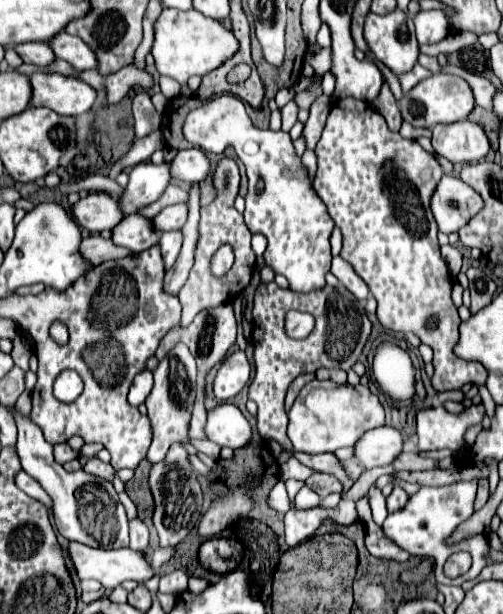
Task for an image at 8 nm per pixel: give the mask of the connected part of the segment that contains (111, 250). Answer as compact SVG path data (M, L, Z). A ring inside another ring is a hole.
M101 235L85 237L79 251L83 253L83 257L87 261L91 261L91 265L99 265L99 263L111 261L111 259L125 259L125 257L133 255L129 249L123 249L123 247L115 245L111 239L103 239Z

